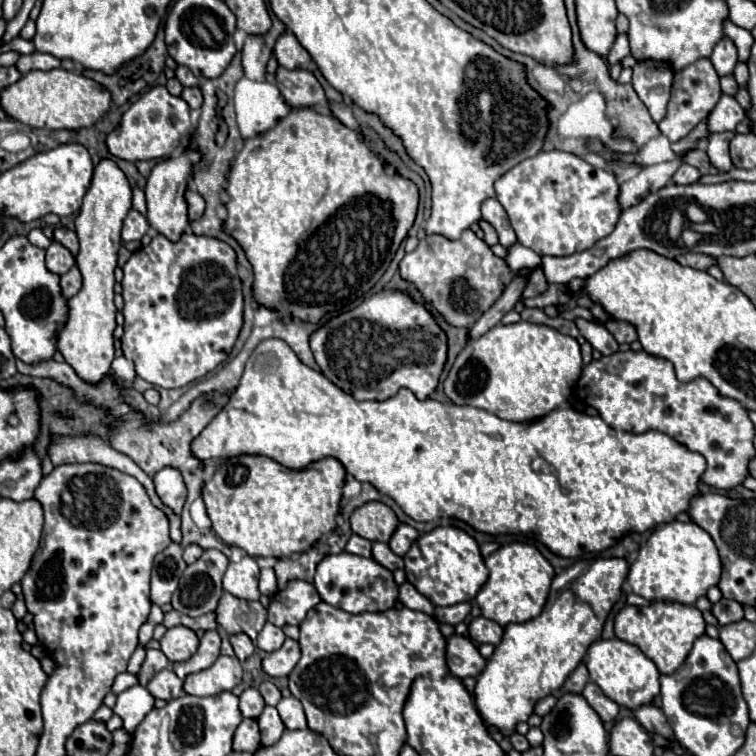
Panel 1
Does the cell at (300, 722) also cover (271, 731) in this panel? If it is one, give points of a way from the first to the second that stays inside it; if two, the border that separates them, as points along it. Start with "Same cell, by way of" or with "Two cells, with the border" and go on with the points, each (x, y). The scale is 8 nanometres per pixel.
Two cells, with the border (276, 707), (279, 710), (279, 715), (282, 719), (282, 722), (284, 723), (285, 729)

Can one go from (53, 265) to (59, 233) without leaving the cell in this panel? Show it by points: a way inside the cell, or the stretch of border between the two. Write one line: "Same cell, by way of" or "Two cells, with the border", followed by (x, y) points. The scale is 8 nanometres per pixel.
Two cells, with the border (54, 240), (56, 240), (56, 242), (60, 242), (62, 246), (65, 246), (68, 250), (70, 250), (72, 256), (75, 259)

